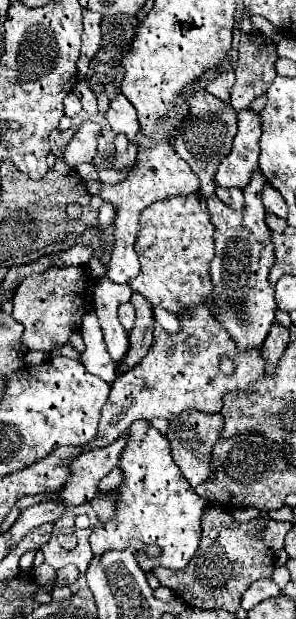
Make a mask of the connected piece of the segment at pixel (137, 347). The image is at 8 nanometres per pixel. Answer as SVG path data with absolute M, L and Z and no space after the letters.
M133 292L131 304L137 310L137 320L135 320L135 328L129 332L129 336L131 336L131 354L127 354L127 362L123 362L125 370L137 366L147 356L147 352L153 346L153 326L155 326L153 308L147 302L147 298Z

